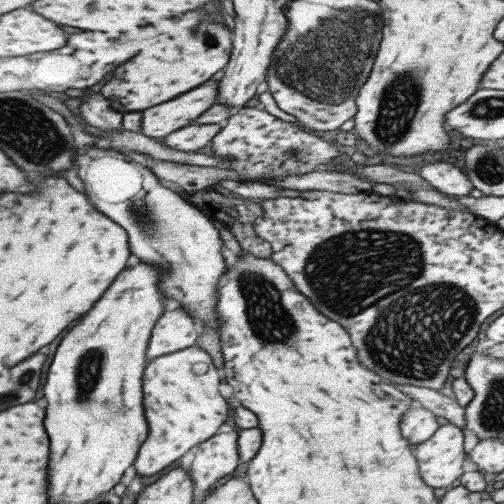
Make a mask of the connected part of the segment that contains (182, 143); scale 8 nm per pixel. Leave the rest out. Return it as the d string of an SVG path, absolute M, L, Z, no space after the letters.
M191 124L187 128L175 130L163 138L163 144L181 152L197 152L203 146L209 146L213 136L221 128L217 124Z

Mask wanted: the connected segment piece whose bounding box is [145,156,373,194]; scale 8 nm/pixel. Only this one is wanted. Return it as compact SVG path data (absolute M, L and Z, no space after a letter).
M151 156L147 158L147 166L153 166L153 174L157 178L165 178L171 180L175 184L179 184L181 190L185 192L193 192L193 190L203 190L203 188L211 188L215 184L219 184L221 180L233 180L233 182L259 182L259 184L267 184L267 186L275 186L275 188L291 188L291 190L329 190L329 192L341 192L341 194L357 194L361 190L371 190L371 182L363 182L357 180L353 176L347 174L331 174L331 172L309 172L309 174L297 174L297 176L267 176L267 178L257 178L257 180L245 180L243 176L235 174L231 168L199 168L199 166L183 166L183 164L173 164L173 162L161 162L155 160Z

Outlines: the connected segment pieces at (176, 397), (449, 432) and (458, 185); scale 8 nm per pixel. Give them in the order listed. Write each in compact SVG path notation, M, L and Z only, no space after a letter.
M199 346L165 354L145 364L143 372L143 410L149 434L133 462L137 476L153 476L179 460L195 444L207 442L221 432L229 406L217 392L219 374L211 358Z
M453 424L439 426L435 434L415 446L415 460L419 464L419 474L427 486L449 488L449 484L461 478L463 462L467 458L463 450L465 434Z
M427 164L419 176L449 198L465 198L473 190L473 184L451 164Z

